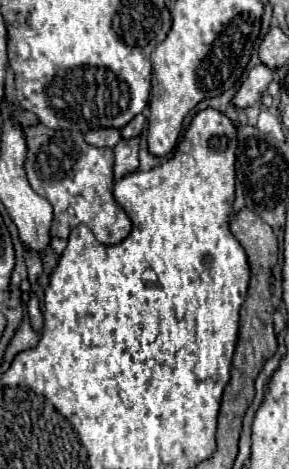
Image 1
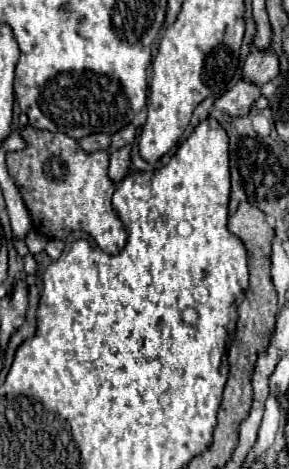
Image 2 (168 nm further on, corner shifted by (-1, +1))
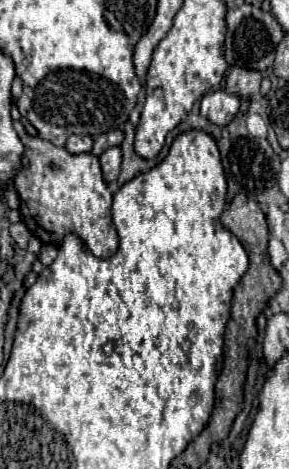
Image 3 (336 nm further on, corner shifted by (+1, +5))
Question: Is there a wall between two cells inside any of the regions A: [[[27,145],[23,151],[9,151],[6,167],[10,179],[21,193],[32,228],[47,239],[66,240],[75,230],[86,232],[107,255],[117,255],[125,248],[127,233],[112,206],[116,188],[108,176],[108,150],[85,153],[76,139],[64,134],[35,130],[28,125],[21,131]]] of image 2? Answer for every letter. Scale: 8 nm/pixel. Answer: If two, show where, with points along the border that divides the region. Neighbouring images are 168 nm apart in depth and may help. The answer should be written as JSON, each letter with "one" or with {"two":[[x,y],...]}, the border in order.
{"A":"one"}

